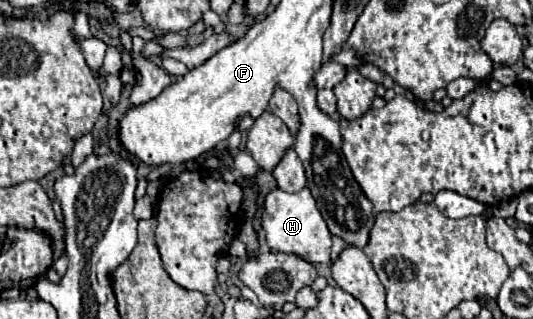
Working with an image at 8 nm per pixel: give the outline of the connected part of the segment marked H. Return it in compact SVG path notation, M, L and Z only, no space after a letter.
M279 188L269 192L263 202L261 226L267 232L267 244L271 250L303 256L307 262L313 262L313 264L319 264L319 262L329 264L329 260L331 260L331 232L319 212L317 202L311 196L309 188L291 192L291 194L283 192Z

